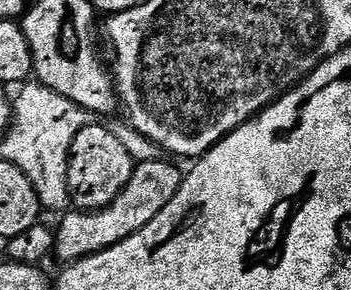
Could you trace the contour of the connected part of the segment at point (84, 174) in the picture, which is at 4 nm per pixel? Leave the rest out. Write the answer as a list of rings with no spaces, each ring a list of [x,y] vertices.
[[[92,125],[81,129],[73,141],[68,161],[68,193],[70,202],[81,211],[96,211],[112,203],[133,177],[137,159],[107,127]]]

